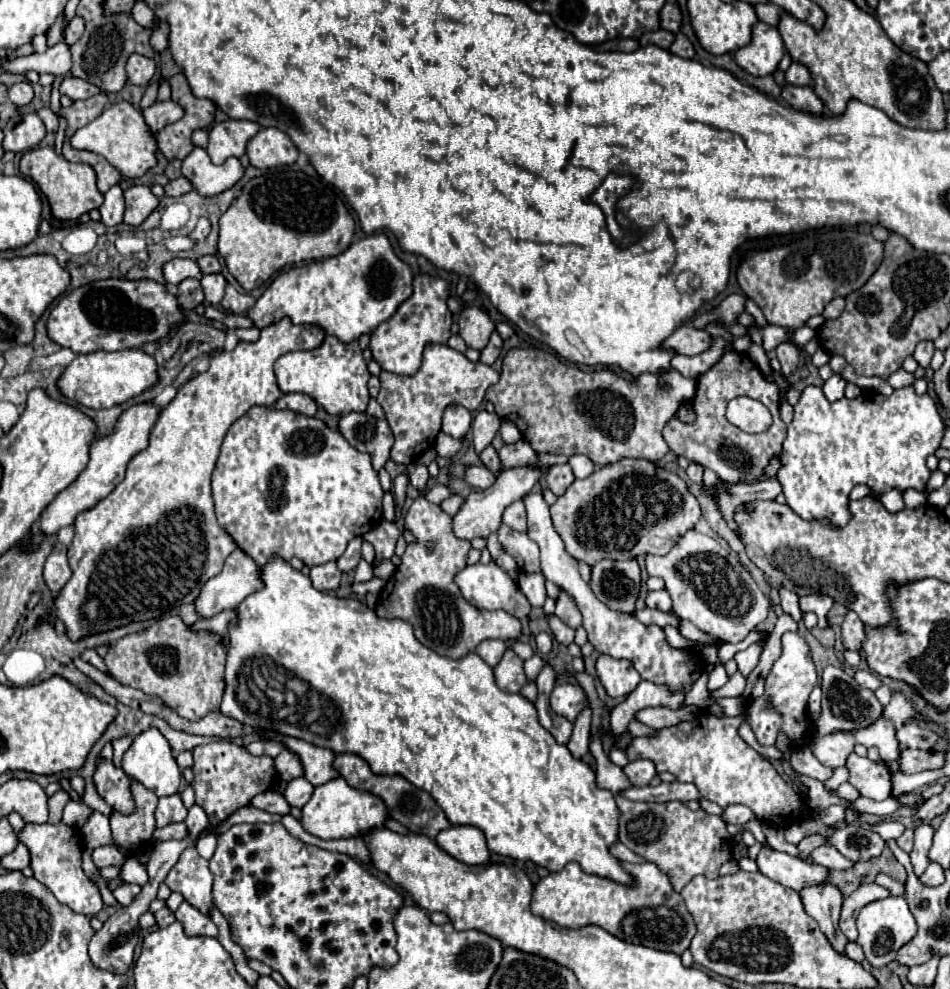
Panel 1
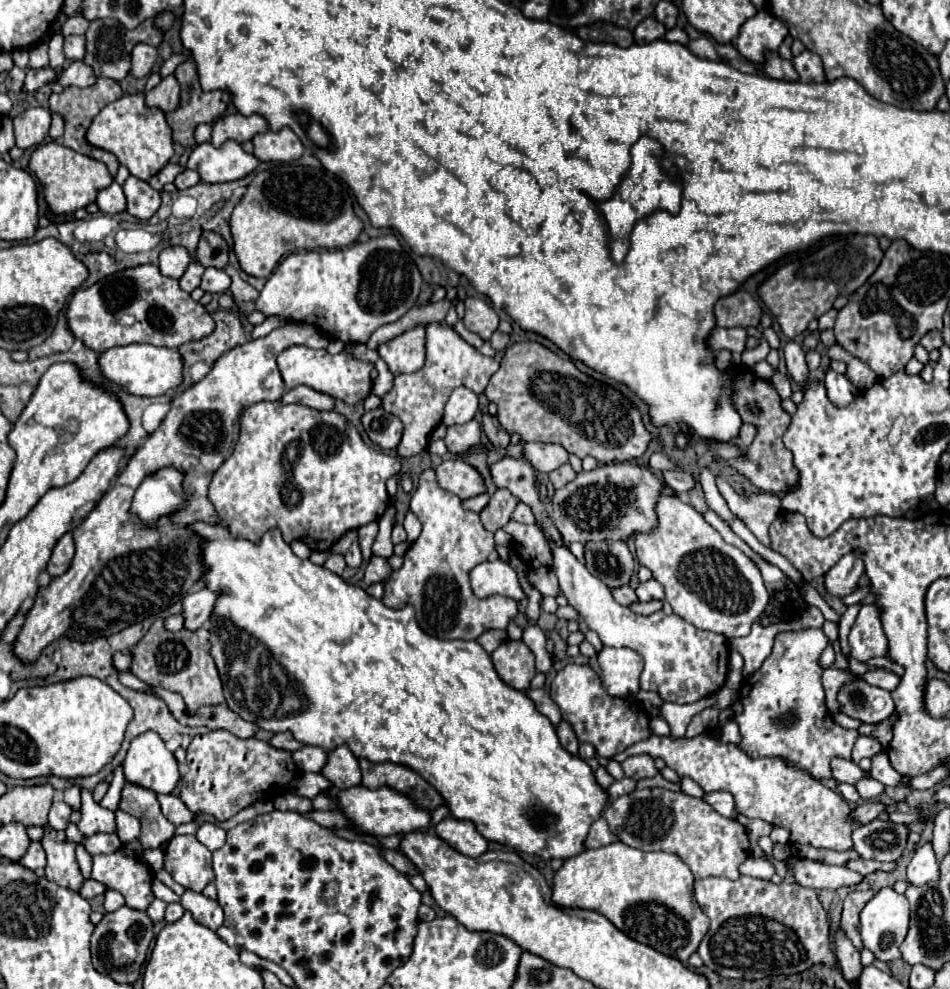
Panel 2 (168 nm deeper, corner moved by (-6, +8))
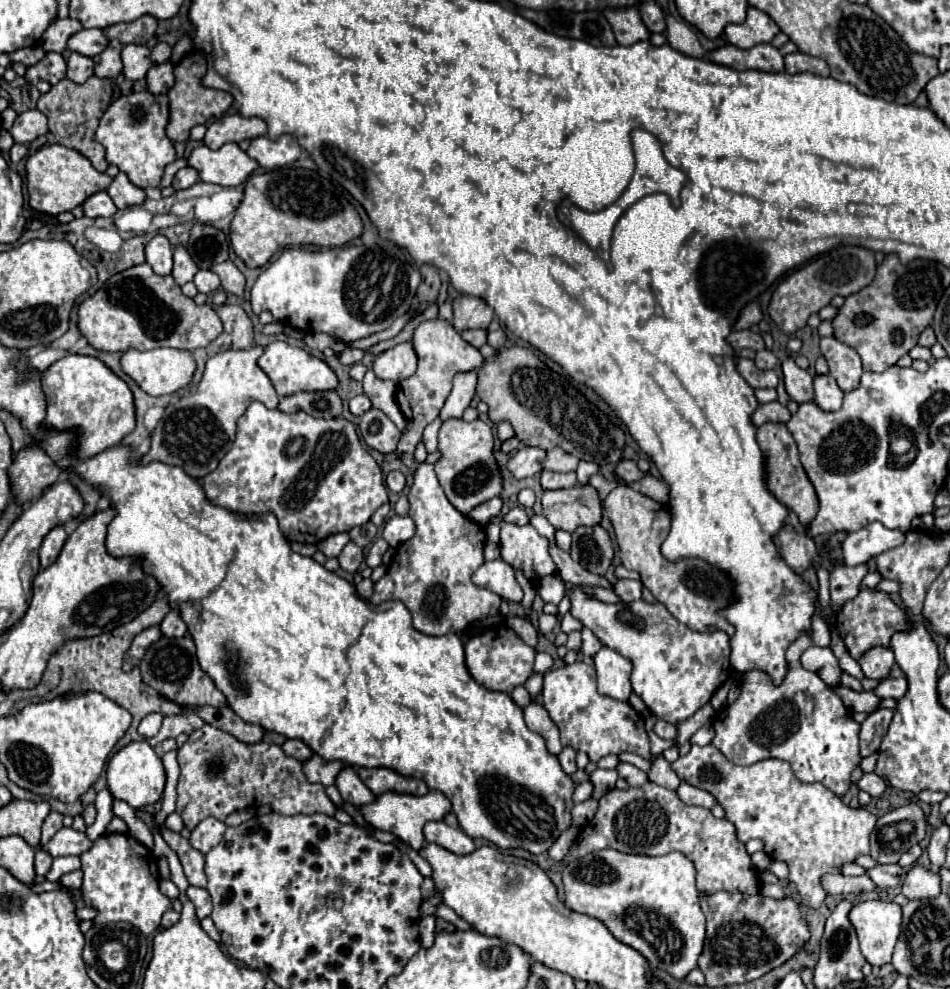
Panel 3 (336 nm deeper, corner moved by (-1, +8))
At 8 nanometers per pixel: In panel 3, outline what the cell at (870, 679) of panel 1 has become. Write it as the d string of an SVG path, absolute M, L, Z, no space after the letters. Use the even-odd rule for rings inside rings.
M890 678L890 680L882 680L878 684L878 688L874 690L876 696L880 698L894 698L894 700L900 700L908 690L908 682L906 678Z

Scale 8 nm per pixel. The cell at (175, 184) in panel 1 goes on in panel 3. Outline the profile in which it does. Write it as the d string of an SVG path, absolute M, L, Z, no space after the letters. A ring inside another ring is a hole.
M186 166L186 168L182 168L182 170L176 172L172 188L174 190L184 190L184 188L190 188L192 184L196 184L196 182L198 182L198 172L194 168Z

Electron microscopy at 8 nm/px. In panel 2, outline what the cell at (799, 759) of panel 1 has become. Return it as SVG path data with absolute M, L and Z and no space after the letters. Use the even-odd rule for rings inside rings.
M833 758L831 772L837 782L847 782L847 784L855 784L859 778L867 776L867 772L863 772L857 764L853 764L851 760L845 760L845 758Z

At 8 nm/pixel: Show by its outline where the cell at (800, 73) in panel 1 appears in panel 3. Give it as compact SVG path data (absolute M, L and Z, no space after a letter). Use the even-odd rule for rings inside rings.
M802 52L786 54L784 62L786 62L786 72L788 74L810 72L810 74L816 74L816 76L830 76L828 64L824 60L820 60L820 58L810 56L810 54L802 54Z

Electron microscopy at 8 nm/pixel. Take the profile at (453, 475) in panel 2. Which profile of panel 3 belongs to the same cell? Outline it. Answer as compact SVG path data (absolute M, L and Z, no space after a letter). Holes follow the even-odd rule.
M446 420L438 434L438 452L440 460L436 462L436 474L440 486L446 492L450 504L464 516L480 506L482 502L500 496L502 492L502 474L494 458L494 436L486 422L482 420Z

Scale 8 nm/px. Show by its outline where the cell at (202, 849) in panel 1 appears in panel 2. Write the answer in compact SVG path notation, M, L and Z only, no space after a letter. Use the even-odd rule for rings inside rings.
M209 822L201 824L201 828L197 830L195 836L197 836L197 840L199 840L201 844L205 844L211 852L213 852L213 850L219 850L219 848L225 844L225 830L221 830L219 826L209 824Z

